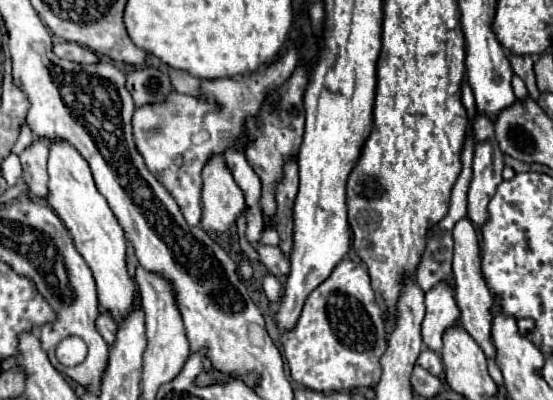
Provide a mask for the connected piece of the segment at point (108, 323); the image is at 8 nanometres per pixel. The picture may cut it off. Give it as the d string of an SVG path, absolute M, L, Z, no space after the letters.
M102 311L100 317L96 319L96 327L98 327L100 335L104 337L104 341L106 341L108 345L114 343L114 331L118 331L118 325L112 321L112 317L110 317L106 311Z

